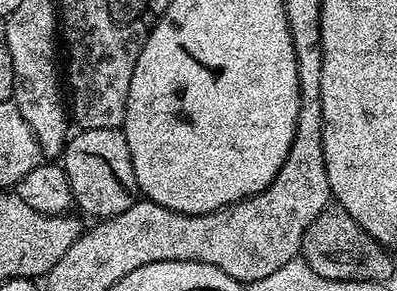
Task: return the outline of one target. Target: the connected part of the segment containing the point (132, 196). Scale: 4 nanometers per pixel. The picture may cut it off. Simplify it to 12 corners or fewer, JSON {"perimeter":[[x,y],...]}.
{"perimeter":[[122,128],[64,145],[72,202],[91,219],[129,211],[140,192]]}

